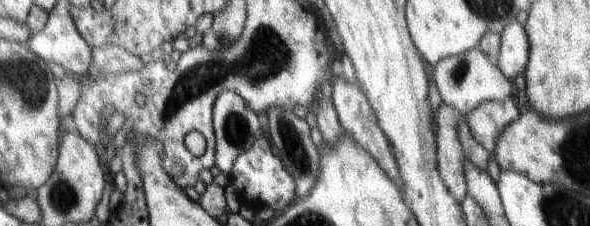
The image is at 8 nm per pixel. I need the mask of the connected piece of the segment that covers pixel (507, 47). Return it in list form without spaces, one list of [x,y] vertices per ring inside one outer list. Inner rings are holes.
[[[518,21],[507,25],[500,35],[498,54],[494,63],[501,72],[507,75],[509,80],[514,81],[527,66],[528,36],[524,26]]]

